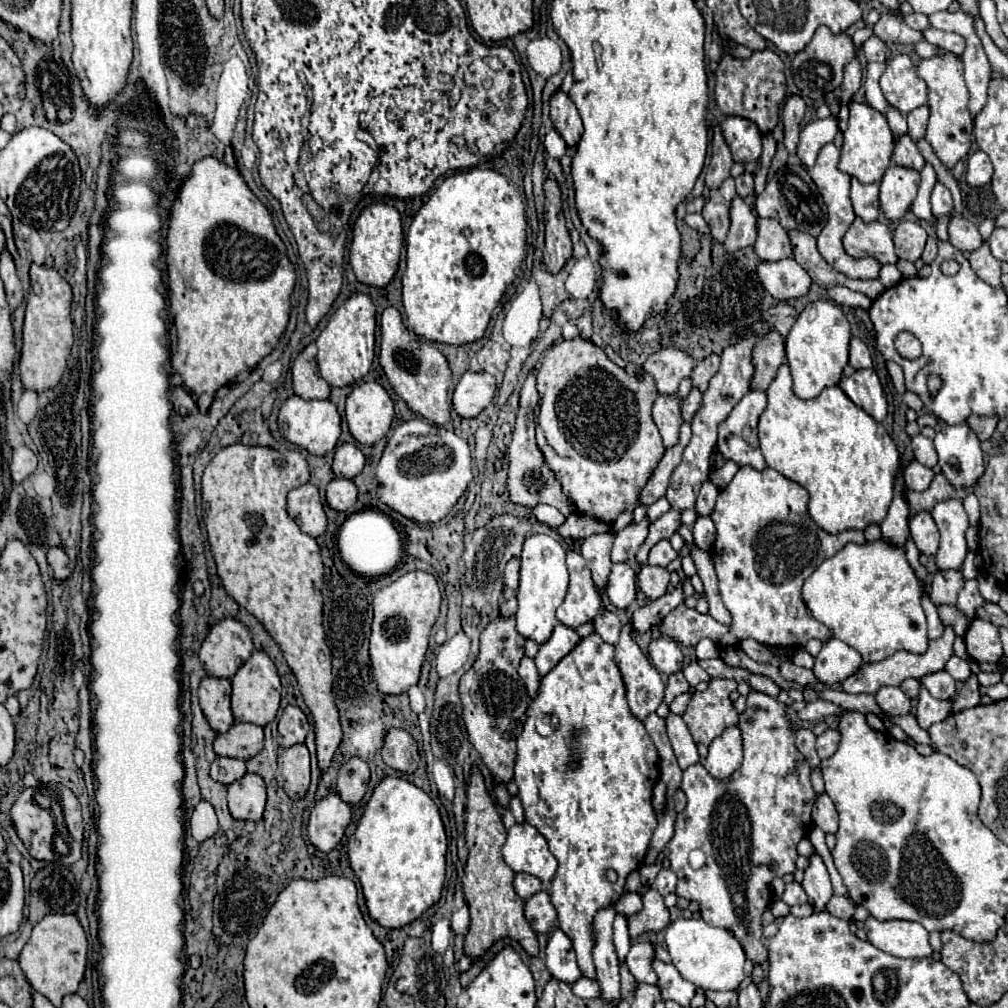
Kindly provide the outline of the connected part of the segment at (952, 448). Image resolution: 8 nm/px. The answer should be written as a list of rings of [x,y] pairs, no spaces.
[[[968,425],[944,427],[936,433],[934,447],[938,453],[938,465],[952,487],[972,489],[980,481],[984,459],[978,443],[978,437]]]

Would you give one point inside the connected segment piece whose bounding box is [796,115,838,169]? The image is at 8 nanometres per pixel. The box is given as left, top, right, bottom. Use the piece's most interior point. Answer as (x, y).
(814, 135)

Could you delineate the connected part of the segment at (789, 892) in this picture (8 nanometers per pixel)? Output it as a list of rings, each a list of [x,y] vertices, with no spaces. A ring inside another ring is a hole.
[[[792,881],[792,883],[786,885],[786,891],[784,891],[784,895],[782,895],[782,901],[792,907],[792,905],[802,905],[802,903],[806,903],[808,899],[806,899],[806,891],[802,889],[802,885],[796,883],[796,881]]]

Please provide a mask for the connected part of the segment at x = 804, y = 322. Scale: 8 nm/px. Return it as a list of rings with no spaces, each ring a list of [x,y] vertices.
[[[812,301],[798,315],[786,337],[786,357],[794,379],[794,393],[800,399],[814,399],[826,387],[838,385],[842,369],[848,363],[850,323],[834,301]]]

